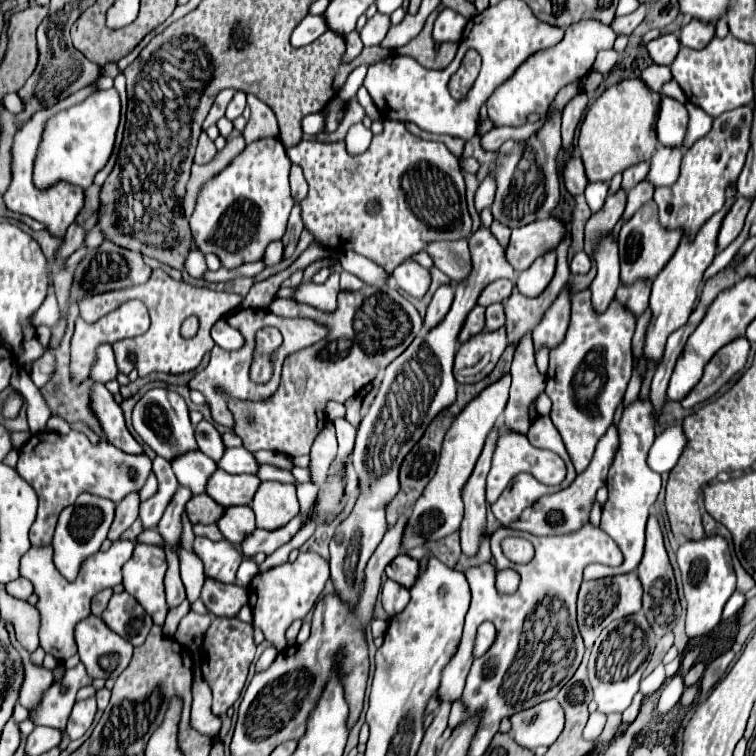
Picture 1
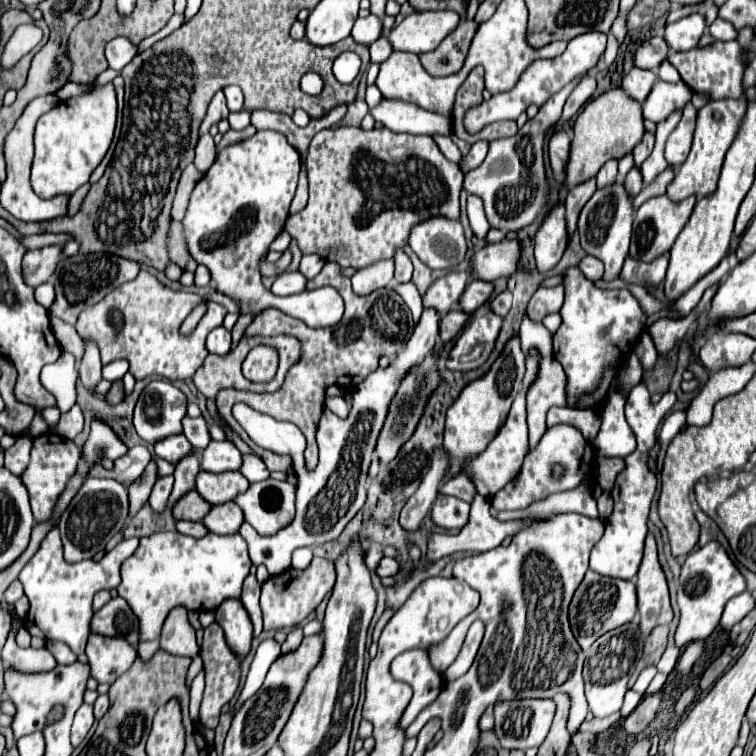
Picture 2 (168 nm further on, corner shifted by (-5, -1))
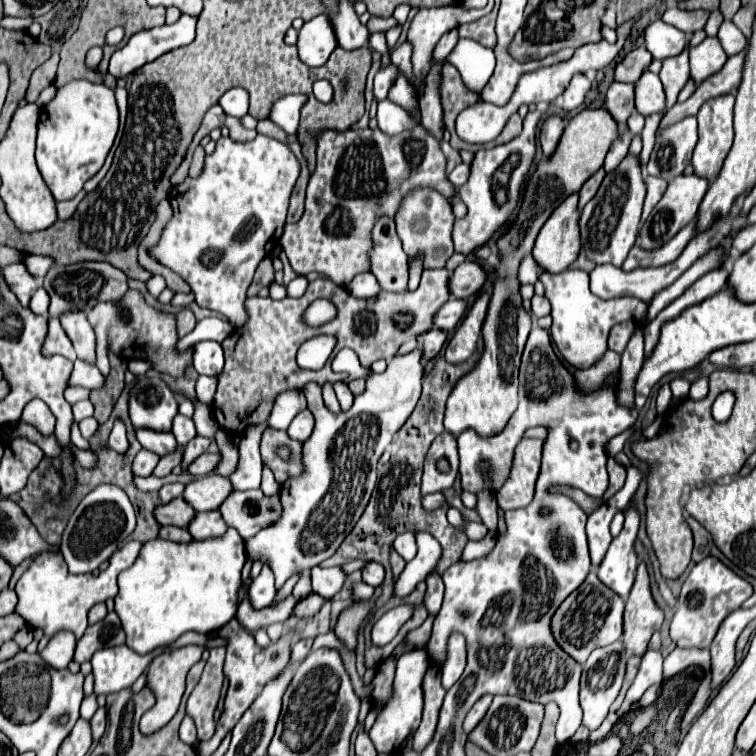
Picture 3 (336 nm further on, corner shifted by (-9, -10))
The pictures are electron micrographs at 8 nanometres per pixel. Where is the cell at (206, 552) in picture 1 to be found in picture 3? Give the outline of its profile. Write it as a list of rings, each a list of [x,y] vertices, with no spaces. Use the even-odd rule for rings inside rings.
[[[232,528],[222,538],[208,538],[190,544],[150,540],[142,546],[136,562],[118,576],[116,612],[128,634],[128,646],[148,654],[174,642],[188,630],[214,632],[238,612],[240,572],[246,564],[244,540]]]

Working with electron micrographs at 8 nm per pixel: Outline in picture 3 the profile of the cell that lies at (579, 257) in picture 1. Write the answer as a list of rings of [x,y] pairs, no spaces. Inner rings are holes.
[[[736,206],[736,214],[732,214],[732,218],[728,218],[728,222],[724,222],[724,226],[720,226],[720,230],[712,230],[712,234],[708,234],[708,238],[700,238],[700,242],[690,242],[684,252],[680,254],[680,258],[672,264],[666,264],[666,266],[660,266],[660,268],[636,268],[632,272],[624,272],[622,268],[616,268],[612,264],[602,264],[602,266],[596,266],[592,272],[590,272],[590,290],[600,296],[600,298],[614,298],[614,296],[634,296],[634,298],[640,298],[644,300],[646,304],[652,302],[650,298],[654,298],[660,290],[668,288],[672,282],[676,282],[700,256],[704,256],[704,250],[708,250],[708,242],[712,242],[712,238],[720,238],[720,242],[728,236],[730,232],[730,224],[732,220],[738,216],[740,212],[740,206]]]

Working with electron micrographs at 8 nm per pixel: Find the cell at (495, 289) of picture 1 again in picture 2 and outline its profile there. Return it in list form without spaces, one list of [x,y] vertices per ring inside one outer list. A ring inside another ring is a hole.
[[[476,279],[468,281],[464,293],[458,299],[458,307],[464,313],[474,313],[476,309],[480,309],[488,301],[492,291],[494,291],[492,283],[484,283],[484,281],[476,281]]]

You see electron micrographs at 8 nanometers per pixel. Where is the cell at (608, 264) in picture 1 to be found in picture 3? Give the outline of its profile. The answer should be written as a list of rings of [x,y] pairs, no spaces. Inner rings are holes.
[[[628,154],[624,162],[620,162],[616,174],[606,174],[600,190],[596,192],[596,198],[592,198],[592,202],[588,202],[582,210],[578,222],[582,248],[592,262],[610,262],[614,266],[622,266],[628,252],[636,244],[644,194],[646,194],[646,186],[642,180],[640,162],[638,158]]]

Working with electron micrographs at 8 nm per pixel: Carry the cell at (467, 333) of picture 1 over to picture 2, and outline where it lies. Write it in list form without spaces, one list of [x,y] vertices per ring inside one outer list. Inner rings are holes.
[[[450,309],[442,319],[440,319],[440,339],[442,341],[452,341],[468,323],[468,315],[462,313],[460,309]]]

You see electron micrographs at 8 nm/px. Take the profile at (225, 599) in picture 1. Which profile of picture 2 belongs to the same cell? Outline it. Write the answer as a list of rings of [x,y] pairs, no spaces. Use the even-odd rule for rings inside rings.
[[[226,599],[216,609],[216,623],[222,625],[228,645],[238,659],[244,659],[252,649],[252,621],[238,599]]]

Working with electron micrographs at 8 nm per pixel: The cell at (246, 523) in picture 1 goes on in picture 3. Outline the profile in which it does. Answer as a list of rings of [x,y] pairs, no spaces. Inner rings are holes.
[[[218,510],[198,512],[196,518],[188,526],[188,532],[194,536],[194,540],[220,538],[226,534],[226,530],[228,530],[228,524],[222,520],[222,514]]]

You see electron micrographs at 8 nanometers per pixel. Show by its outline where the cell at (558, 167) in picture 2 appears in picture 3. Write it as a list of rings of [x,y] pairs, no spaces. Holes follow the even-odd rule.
[[[552,116],[548,118],[544,124],[542,124],[542,132],[540,132],[540,146],[546,154],[546,158],[550,158],[562,138],[562,132],[564,132],[564,120],[558,118],[558,116]]]

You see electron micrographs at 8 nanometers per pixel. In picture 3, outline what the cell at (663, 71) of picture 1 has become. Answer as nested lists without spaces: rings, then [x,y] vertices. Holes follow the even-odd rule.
[[[614,82],[606,92],[606,108],[608,112],[612,112],[612,116],[620,124],[626,124],[630,114],[636,108],[634,106],[634,84]]]

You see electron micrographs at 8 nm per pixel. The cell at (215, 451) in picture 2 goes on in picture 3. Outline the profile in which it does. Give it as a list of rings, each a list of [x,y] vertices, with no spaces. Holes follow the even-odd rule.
[[[204,452],[200,458],[196,458],[196,462],[192,462],[192,468],[188,470],[192,476],[208,476],[216,470],[216,466],[220,464],[222,456],[220,454],[210,454]]]

